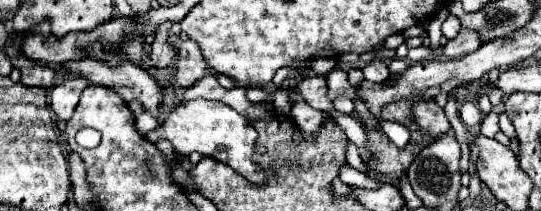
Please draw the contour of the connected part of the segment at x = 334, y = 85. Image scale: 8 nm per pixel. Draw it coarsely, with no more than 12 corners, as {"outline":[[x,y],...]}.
{"outline":[[341,69],[327,73],[329,99],[345,93],[353,97],[347,73]]}

